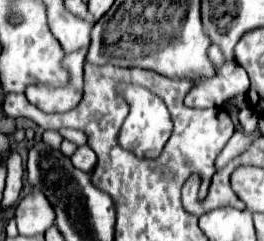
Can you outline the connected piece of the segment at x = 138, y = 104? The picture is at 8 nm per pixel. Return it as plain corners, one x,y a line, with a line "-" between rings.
118,84
118,94
130,106
130,114
124,120
120,136
118,136
120,146
138,154
140,158
156,158
162,152
162,148
172,132
172,120
170,120
170,112
168,112
164,100
154,96
154,92
150,92
148,88
142,88
140,84

